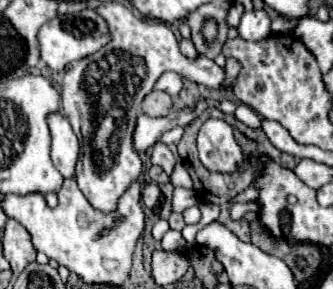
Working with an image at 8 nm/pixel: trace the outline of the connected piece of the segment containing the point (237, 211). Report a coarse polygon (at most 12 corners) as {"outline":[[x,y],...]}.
{"outline":[[256,201],[236,203],[230,217],[240,221],[246,211],[258,211]]}

